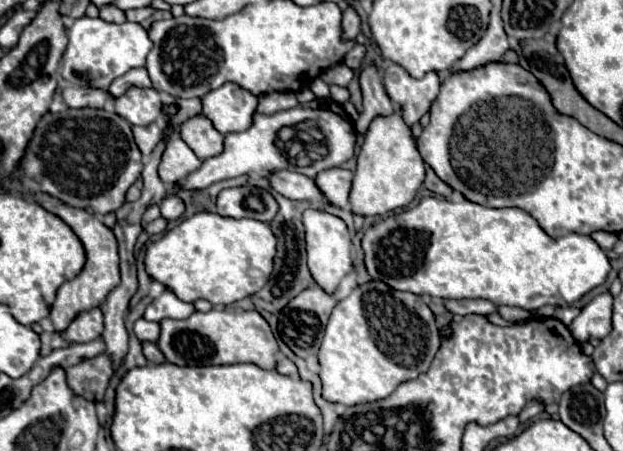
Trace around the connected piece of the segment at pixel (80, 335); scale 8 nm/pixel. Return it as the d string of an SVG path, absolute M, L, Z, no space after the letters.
M89 309L85 313L79 313L65 331L61 331L61 337L71 343L89 343L95 341L103 333L103 313L101 309Z

